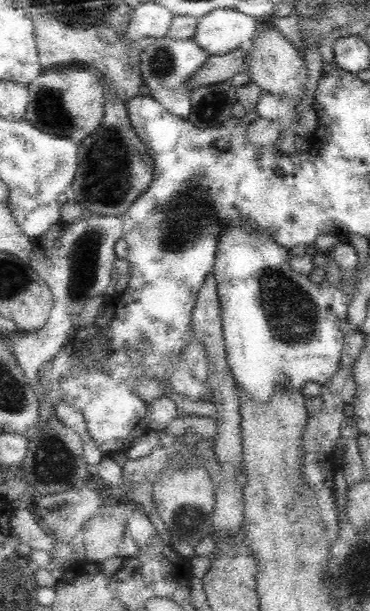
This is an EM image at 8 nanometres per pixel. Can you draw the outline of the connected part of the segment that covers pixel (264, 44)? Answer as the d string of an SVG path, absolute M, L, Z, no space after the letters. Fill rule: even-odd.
M272 22L260 25L251 41L252 51L246 53L249 61L245 66L251 82L274 95L291 95L299 104L306 91L304 85L307 84L307 67L304 63L304 56Z

